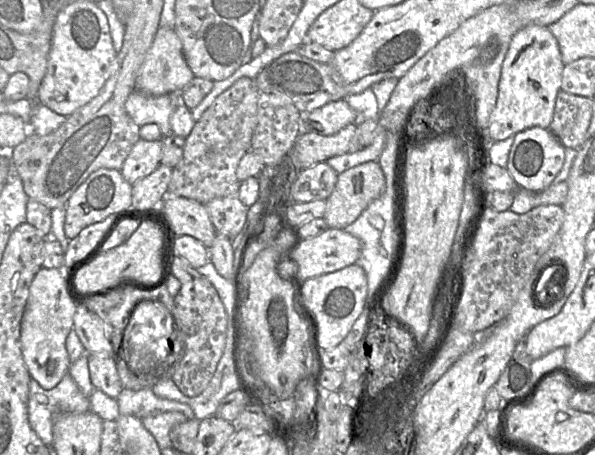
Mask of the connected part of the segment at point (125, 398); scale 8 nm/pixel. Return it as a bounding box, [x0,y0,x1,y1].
[116,388,194,419]

